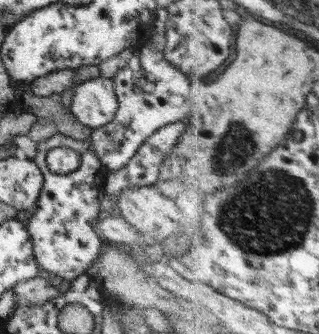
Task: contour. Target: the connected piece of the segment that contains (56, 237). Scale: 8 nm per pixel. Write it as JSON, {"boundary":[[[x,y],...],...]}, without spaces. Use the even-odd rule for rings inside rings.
{"boundary":[[[57,134],[48,140],[37,143],[37,155],[32,159],[41,169],[44,183],[36,207],[29,217],[29,233],[33,241],[33,256],[43,267],[44,275],[61,277],[72,284],[79,274],[85,273],[93,264],[99,262],[103,246],[94,228],[101,220],[100,200],[105,190],[109,169],[90,148],[88,140],[80,142]],[[54,148],[70,148],[81,154],[78,168],[67,174],[53,173],[47,167],[45,158]]]}

